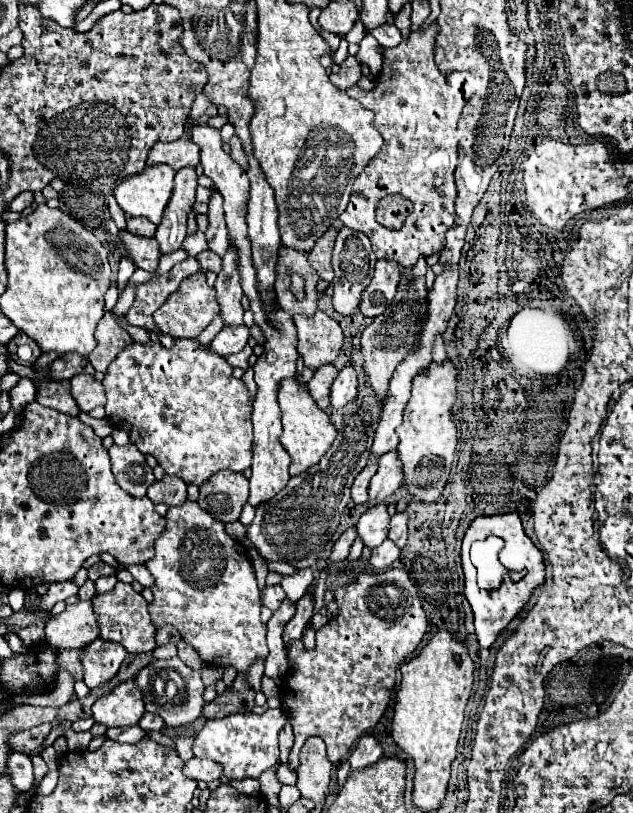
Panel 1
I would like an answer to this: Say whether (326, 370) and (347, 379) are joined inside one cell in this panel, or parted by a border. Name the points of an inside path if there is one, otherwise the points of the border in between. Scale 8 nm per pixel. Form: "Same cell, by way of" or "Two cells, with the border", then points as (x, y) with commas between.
Two cells, with the border (331, 409), (331, 387), (333, 381), (337, 378), (339, 371)

